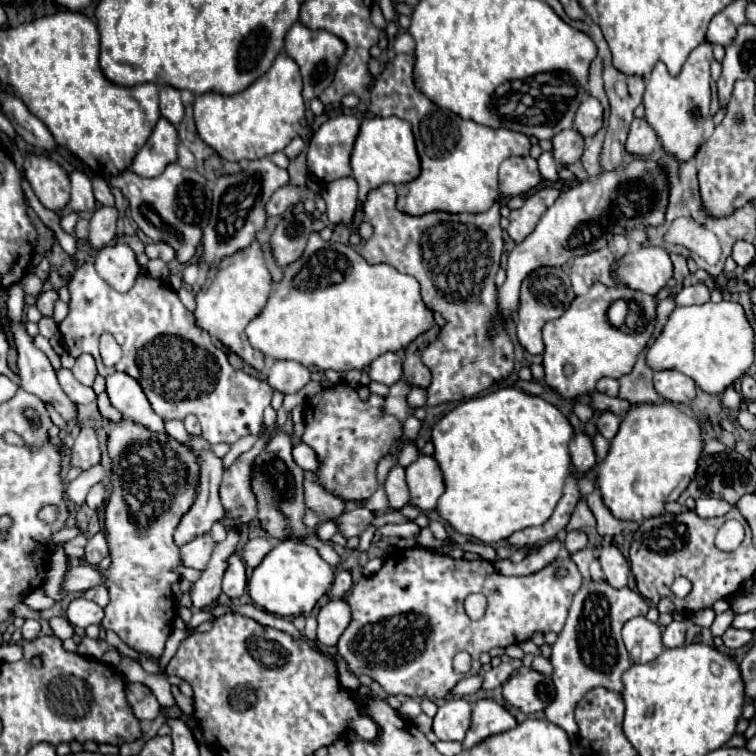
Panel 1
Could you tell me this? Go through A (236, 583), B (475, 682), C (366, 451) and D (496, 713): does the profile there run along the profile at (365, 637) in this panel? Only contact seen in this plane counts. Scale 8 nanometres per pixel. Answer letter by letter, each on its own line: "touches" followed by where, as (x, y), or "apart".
A: apart
B: touches (456, 685)
C: apart
D: apart

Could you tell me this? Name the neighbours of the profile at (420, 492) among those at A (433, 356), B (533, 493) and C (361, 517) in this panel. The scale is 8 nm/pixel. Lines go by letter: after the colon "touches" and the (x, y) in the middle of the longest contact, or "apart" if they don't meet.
A: apart
B: touches (442, 478)
C: apart

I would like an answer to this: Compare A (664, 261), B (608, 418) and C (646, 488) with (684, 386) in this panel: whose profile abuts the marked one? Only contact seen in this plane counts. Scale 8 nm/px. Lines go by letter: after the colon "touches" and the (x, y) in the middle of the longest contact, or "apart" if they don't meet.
A: apart
B: apart
C: touches (672, 403)

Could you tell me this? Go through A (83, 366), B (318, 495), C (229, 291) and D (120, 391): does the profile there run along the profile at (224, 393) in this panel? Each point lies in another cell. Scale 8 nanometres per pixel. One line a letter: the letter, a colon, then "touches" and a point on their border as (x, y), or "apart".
A: touches (93, 359)
B: apart
C: touches (201, 328)
D: touches (142, 390)

